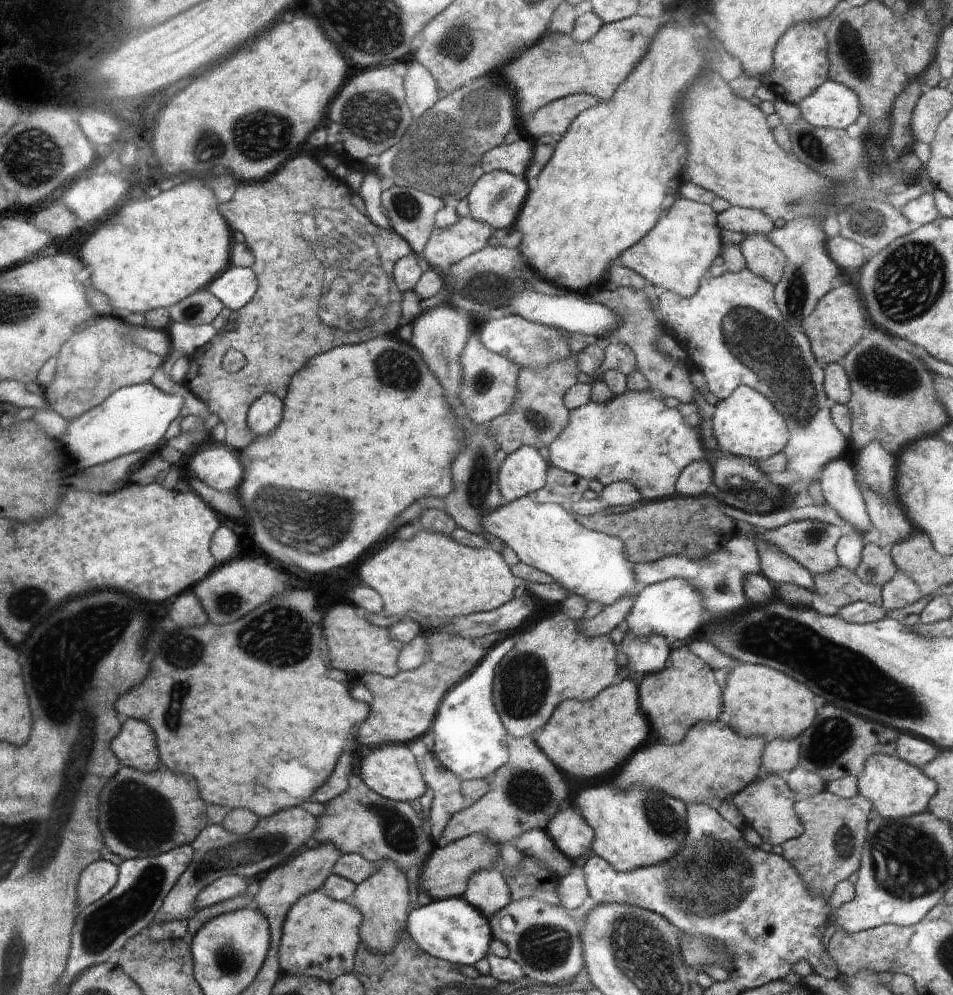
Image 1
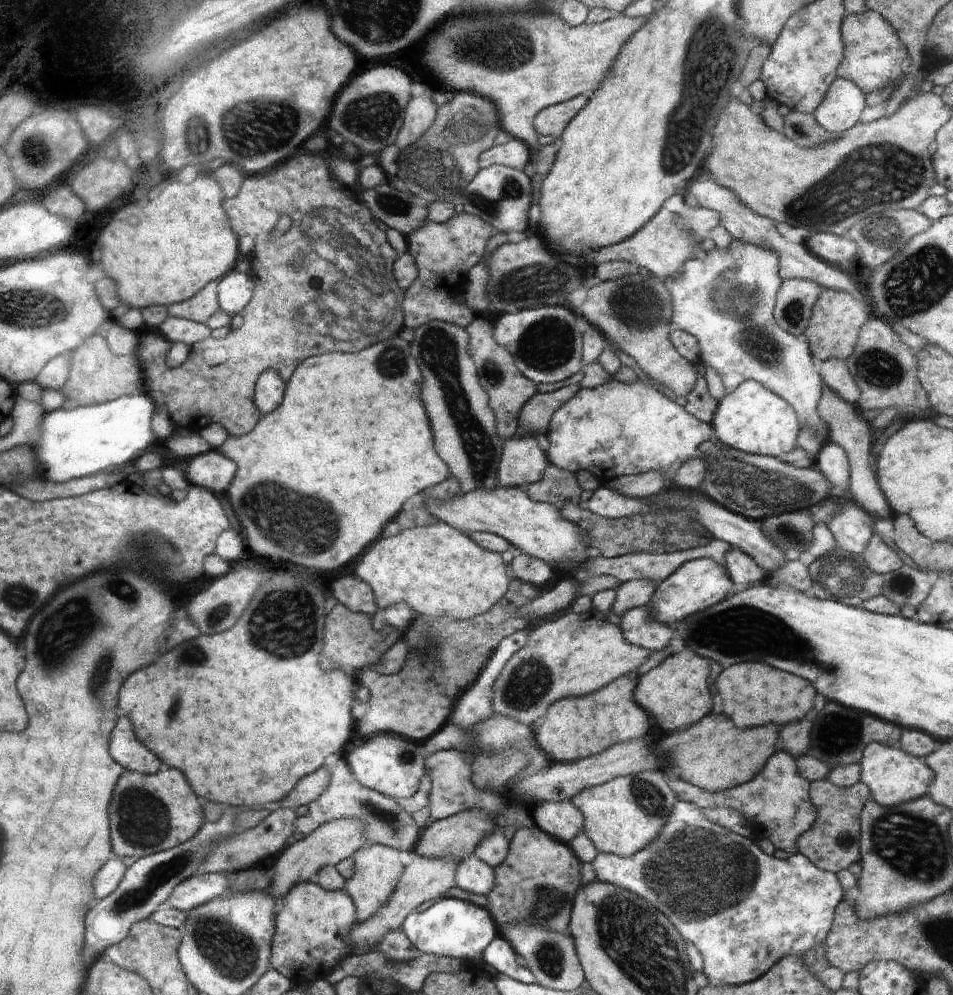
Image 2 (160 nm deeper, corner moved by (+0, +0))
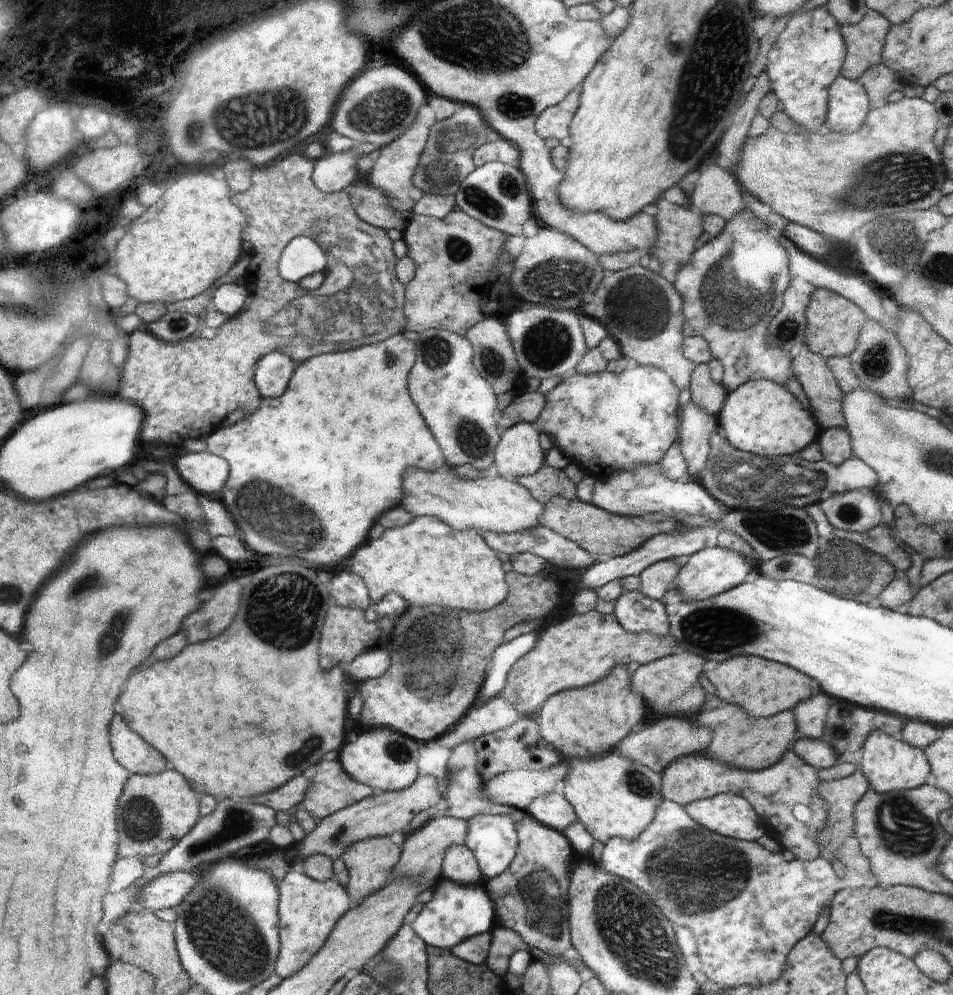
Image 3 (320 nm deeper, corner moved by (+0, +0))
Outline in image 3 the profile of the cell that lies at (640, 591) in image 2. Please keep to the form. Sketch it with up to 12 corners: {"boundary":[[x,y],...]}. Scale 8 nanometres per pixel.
{"boundary":[[676,559],[658,561],[638,576],[646,596],[665,603],[678,576]]}

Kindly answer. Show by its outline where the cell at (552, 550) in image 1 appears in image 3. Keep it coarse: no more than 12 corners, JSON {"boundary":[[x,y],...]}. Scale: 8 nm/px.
{"boundary":[[408,472],[404,508],[457,531],[535,530],[544,504],[511,478]]}

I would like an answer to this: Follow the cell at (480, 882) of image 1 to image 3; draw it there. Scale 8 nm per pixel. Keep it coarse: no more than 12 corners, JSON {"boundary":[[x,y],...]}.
{"boundary":[[452,846],[443,860],[442,877],[476,885],[482,874],[474,853]]}

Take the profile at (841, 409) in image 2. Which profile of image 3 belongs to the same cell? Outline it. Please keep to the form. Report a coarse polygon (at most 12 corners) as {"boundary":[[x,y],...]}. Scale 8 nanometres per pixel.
{"boundary":[[806,344],[792,360],[825,429],[844,427],[843,392],[826,359]]}

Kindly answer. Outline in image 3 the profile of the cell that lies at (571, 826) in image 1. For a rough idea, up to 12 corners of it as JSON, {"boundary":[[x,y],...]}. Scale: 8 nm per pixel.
{"boundary":[[559,789],[540,795],[527,812],[558,832],[578,820]]}

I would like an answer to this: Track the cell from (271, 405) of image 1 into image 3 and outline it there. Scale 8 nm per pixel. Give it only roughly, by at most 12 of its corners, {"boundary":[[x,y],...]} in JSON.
{"boundary":[[272,351],[255,376],[262,398],[284,394],[298,361]]}

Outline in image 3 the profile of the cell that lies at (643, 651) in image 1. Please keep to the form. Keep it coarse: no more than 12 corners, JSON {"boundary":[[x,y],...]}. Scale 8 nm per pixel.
{"boundary":[[624,591],[613,615],[628,632],[668,634],[664,603]]}

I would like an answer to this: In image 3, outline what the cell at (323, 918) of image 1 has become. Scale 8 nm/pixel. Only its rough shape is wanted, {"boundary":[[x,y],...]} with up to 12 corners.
{"boundary":[[293,867],[280,881],[280,958],[288,978],[354,906],[339,882]]}

